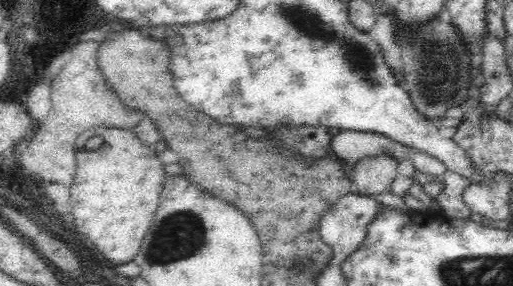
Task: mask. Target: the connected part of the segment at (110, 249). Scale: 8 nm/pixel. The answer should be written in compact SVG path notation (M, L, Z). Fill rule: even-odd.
M95 127L85 131L77 139L77 173L71 185L71 201L69 201L77 231L83 233L87 239L91 239L95 247L105 255L105 259L111 259L113 263L129 263L139 253L139 245L157 213L165 177L167 173L163 169L163 163L159 161L159 155L155 155L151 147L147 147L139 137L135 137L133 131L113 127ZM95 135L105 139L103 147L99 151L85 151L83 149L85 141L89 141Z

